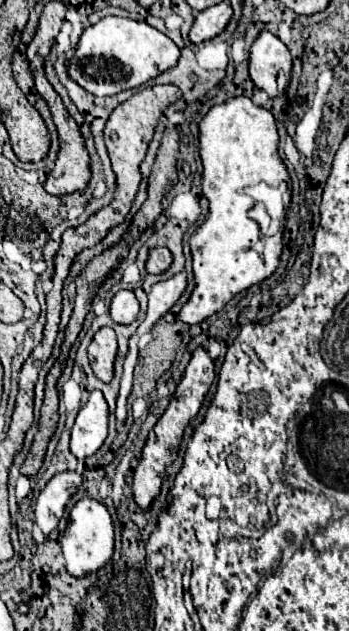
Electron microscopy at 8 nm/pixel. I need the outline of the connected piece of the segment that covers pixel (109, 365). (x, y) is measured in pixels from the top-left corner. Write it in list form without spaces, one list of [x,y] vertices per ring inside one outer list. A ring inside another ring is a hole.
[[[101,327],[95,333],[87,353],[89,353],[89,363],[91,363],[91,369],[95,371],[95,375],[103,383],[111,383],[113,363],[115,363],[115,353],[117,353],[115,331],[111,327]]]

